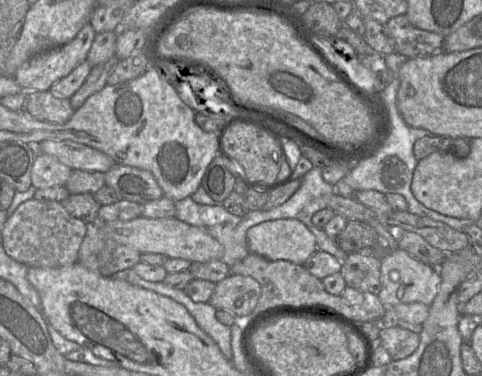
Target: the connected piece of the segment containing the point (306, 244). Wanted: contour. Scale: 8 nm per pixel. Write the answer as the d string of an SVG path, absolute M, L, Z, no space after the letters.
M297 219L265 221L247 231L250 253L303 265L317 251L315 236Z

